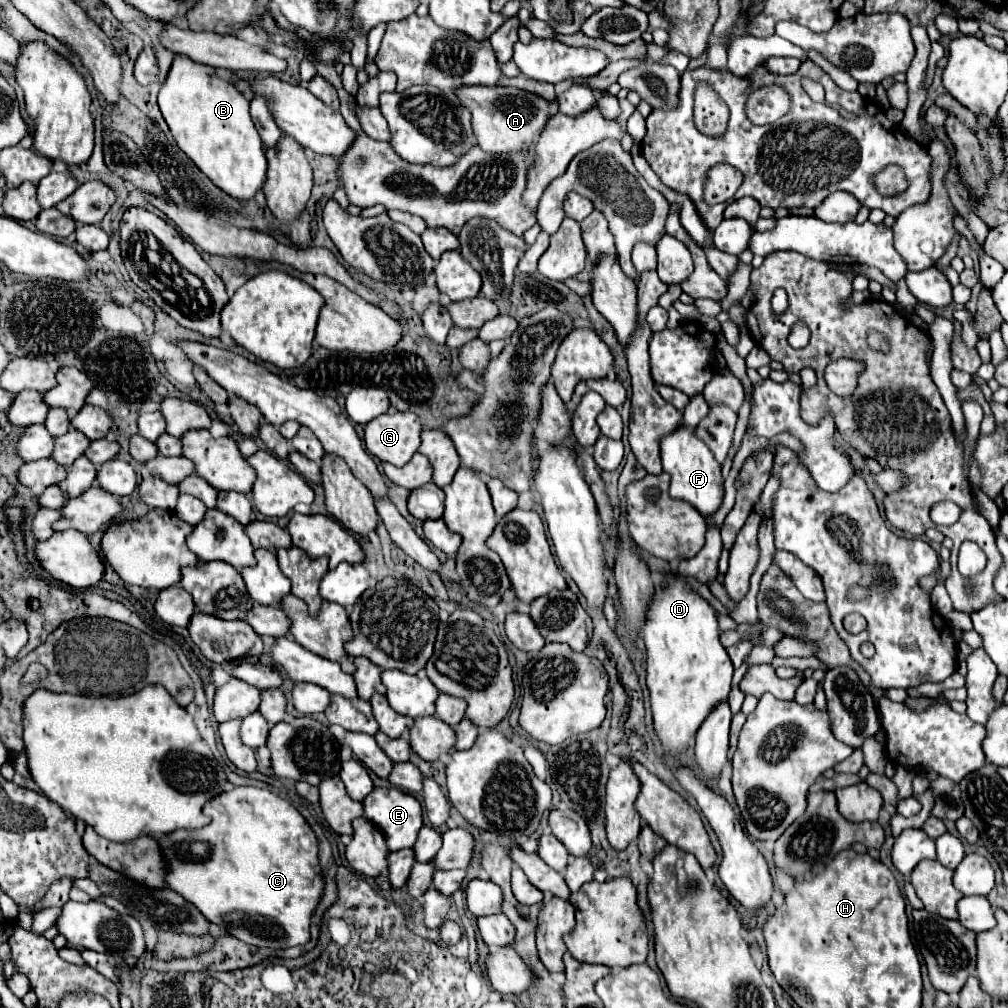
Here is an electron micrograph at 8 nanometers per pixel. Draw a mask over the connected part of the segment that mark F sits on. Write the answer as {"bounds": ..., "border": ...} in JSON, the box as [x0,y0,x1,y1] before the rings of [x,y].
{"bounds":[660,427,724,517],"border":[[[680,427],[674,433],[662,437],[660,447],[662,447],[660,449],[662,467],[666,473],[672,475],[670,495],[678,501],[686,501],[686,503],[694,505],[700,511],[700,515],[704,515],[704,517],[716,513],[724,499],[724,479],[720,473],[720,465],[712,457],[706,443],[698,441],[698,437],[694,437],[694,433],[688,431],[686,427]]]}

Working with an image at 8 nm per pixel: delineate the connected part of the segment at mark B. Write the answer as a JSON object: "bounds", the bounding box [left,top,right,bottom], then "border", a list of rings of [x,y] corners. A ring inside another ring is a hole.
{"bounds":[158,55,266,201],"border":[[[174,55],[166,81],[158,91],[160,111],[178,147],[228,195],[248,201],[264,185],[266,155],[260,135],[250,119],[250,101],[234,83],[222,79],[214,67]]]}

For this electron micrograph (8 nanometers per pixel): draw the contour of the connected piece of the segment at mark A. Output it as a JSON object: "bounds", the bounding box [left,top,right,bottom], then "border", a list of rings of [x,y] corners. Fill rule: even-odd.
{"bounds":[454,87,550,153],"border":[[[458,87],[454,89],[462,105],[472,113],[472,129],[478,145],[488,153],[508,153],[518,149],[528,149],[540,137],[546,121],[550,119],[550,105],[546,99],[516,89],[516,87]]]}

